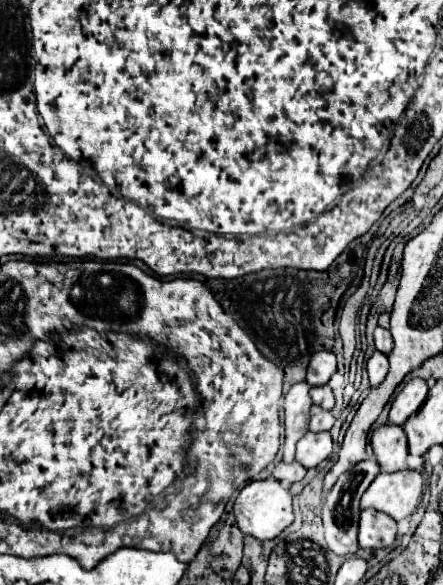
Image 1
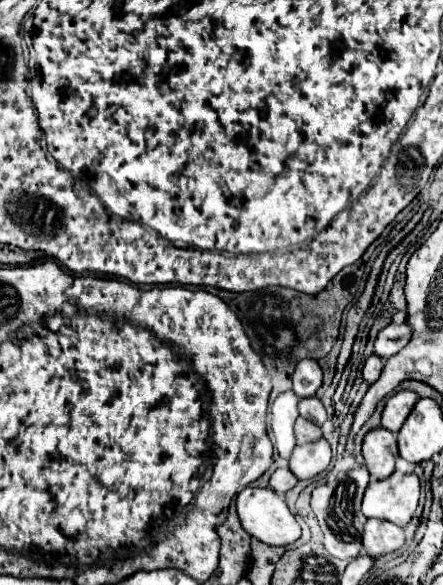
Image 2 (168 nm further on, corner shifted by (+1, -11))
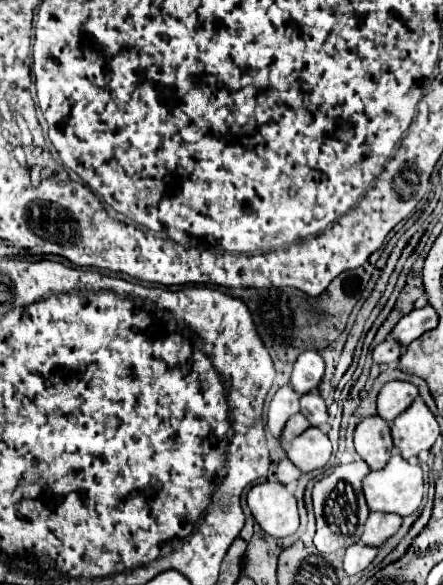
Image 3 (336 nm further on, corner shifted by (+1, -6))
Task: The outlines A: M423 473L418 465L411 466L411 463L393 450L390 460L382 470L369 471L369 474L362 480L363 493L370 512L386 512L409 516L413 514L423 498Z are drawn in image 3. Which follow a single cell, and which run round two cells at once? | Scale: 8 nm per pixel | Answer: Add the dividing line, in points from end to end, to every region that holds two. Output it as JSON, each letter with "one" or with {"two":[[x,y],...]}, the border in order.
{"A":"one"}

